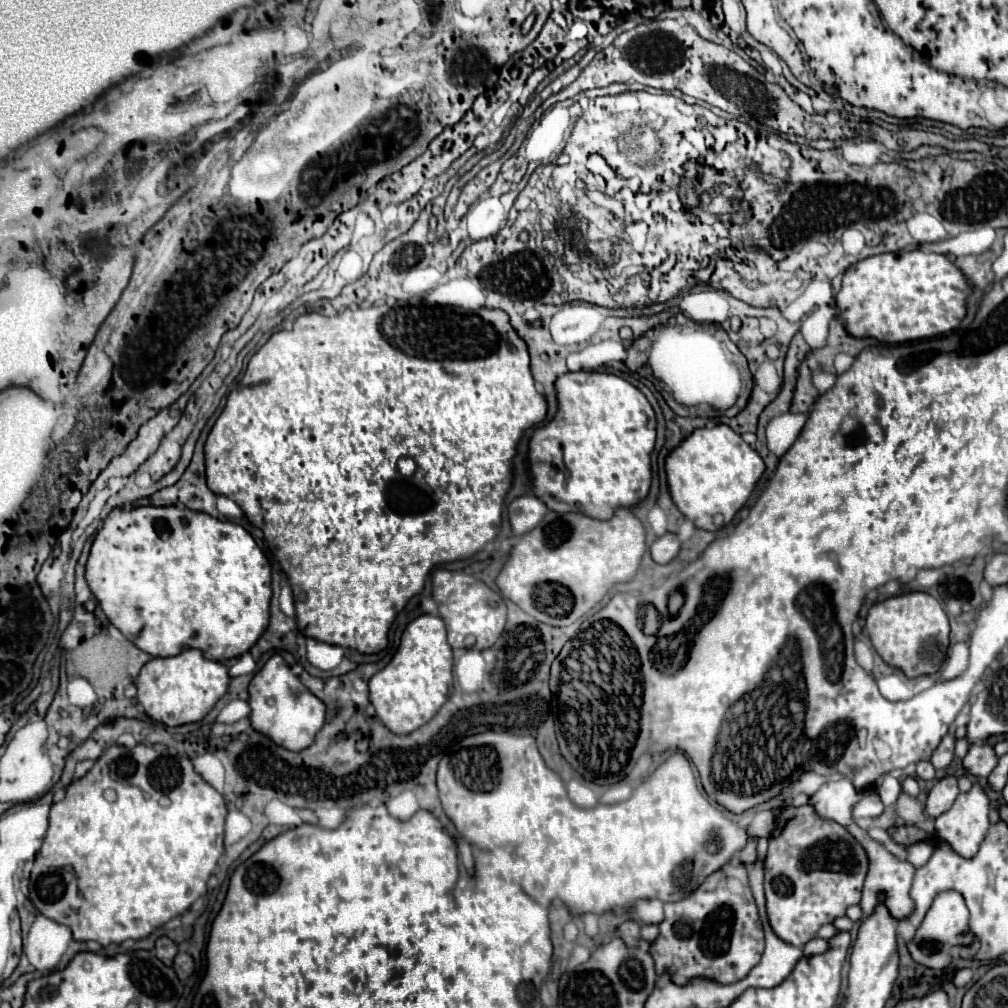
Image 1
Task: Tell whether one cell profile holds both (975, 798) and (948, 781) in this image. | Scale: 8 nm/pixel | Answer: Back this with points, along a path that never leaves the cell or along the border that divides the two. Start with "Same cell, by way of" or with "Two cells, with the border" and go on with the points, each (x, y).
Two cells, with the border (932, 821), (937, 816), (943, 814), (943, 812), (950, 810), (960, 793)

